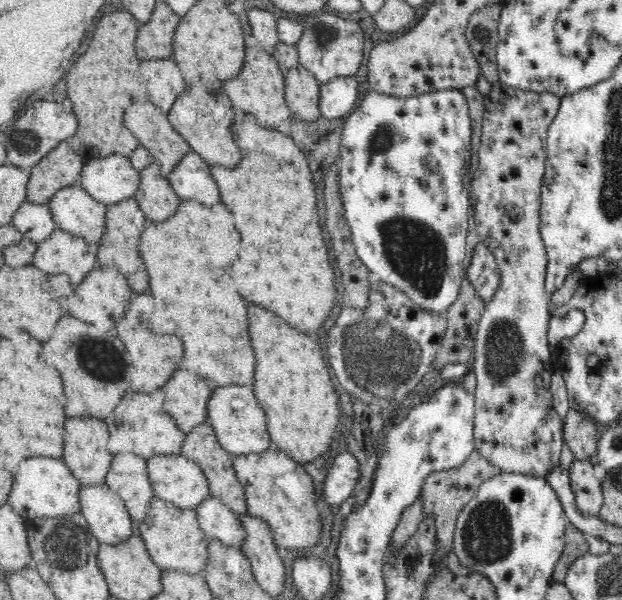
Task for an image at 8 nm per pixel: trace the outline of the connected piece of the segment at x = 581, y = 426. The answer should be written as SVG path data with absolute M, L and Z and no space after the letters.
M570 409L563 425L563 437L574 453L574 459L588 459L596 453L598 427L580 411Z

